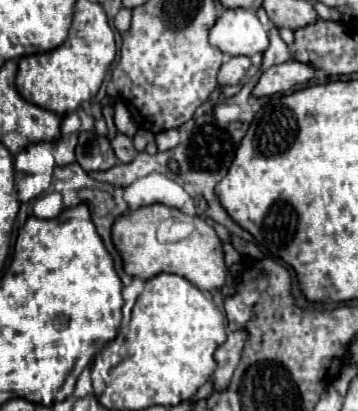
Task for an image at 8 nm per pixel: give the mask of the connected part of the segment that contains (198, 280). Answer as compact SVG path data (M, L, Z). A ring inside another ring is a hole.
M155 203L149 207L133 209L121 217L117 217L111 227L111 239L123 259L125 273L131 277L139 277L139 279L147 281L159 273L175 273L175 275L189 279L201 291L221 289L225 283L227 267L225 267L225 259L223 259L221 241L219 241L217 233L213 231L213 227L209 227L199 217L187 217L183 211ZM171 217L175 217L179 221L191 221L195 225L195 231L177 243L159 243L157 227L161 225L161 221L171 219Z

